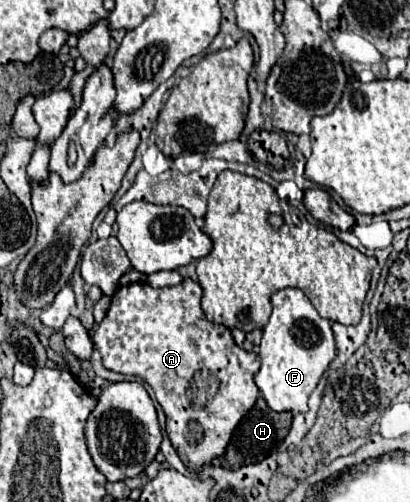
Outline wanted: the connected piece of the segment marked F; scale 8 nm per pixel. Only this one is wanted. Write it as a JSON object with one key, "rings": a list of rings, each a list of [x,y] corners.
{"rings":[[[285,287],[271,301],[273,311],[269,323],[263,327],[259,345],[261,369],[255,375],[255,383],[273,411],[307,411],[309,395],[337,355],[335,337],[329,321],[317,313],[301,289]]]}

